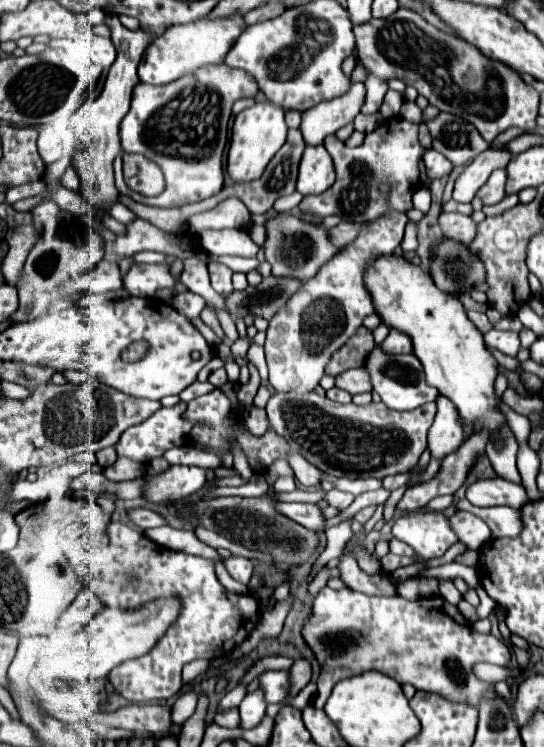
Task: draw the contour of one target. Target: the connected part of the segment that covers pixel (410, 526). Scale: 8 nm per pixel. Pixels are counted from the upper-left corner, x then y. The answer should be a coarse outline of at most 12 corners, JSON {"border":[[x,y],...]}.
{"border":[[407,512],[393,536],[417,556],[443,556],[459,542],[441,512]]}

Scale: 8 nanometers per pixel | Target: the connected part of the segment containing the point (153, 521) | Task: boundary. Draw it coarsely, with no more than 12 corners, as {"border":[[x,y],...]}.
{"border":[[145,508],[129,512],[141,530],[165,526],[167,518]]}

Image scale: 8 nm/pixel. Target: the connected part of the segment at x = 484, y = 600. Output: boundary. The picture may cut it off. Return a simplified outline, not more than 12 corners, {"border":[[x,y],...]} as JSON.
{"border":[[481,586],[477,594],[481,604],[477,606],[477,616],[487,618],[493,612],[495,602],[487,596]]}

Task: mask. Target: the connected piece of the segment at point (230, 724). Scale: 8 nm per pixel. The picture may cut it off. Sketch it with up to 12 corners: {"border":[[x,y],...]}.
{"border":[[237,708],[215,715],[215,722],[229,729],[239,727]]}

